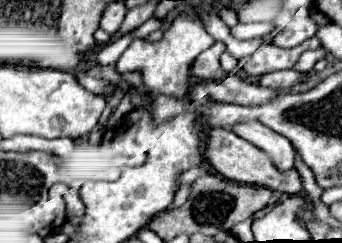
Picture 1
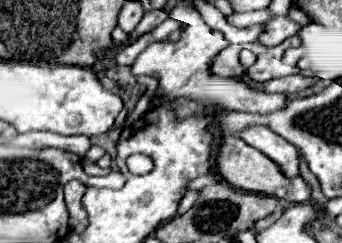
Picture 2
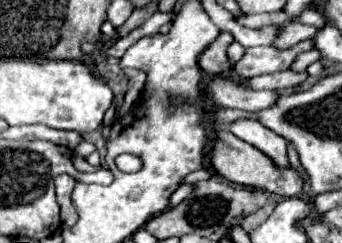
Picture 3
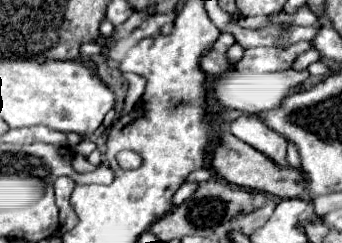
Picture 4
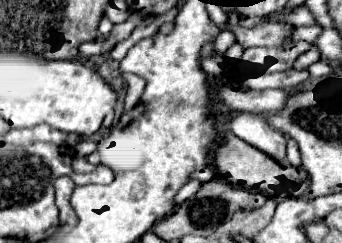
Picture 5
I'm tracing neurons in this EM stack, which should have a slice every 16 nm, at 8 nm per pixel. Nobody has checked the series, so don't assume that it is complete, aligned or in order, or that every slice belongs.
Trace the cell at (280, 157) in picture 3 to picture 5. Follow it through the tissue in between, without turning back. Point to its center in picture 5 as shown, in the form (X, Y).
(250, 128)

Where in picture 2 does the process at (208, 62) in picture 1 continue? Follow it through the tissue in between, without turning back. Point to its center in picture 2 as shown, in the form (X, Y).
(226, 66)

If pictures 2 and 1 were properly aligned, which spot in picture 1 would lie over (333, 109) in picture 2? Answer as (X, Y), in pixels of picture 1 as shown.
(328, 103)

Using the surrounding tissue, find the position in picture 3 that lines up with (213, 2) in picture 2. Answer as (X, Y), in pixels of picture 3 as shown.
(222, 3)

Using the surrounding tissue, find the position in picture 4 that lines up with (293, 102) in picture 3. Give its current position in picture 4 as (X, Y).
(296, 101)

